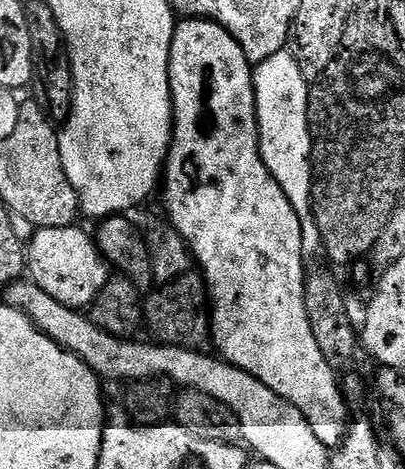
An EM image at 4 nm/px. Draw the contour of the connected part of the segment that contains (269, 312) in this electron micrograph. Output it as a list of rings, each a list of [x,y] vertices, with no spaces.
[[[189,17],[181,20],[176,26],[170,47],[168,60],[168,78],[172,92],[172,143],[168,146],[168,160],[162,170],[162,189],[164,185],[164,205],[168,208],[167,220],[177,229],[178,235],[188,245],[191,256],[198,262],[199,272],[202,274],[207,292],[210,294],[210,337],[221,349],[223,360],[230,365],[250,375],[257,377],[262,383],[298,409],[309,421],[310,427],[329,450],[335,450],[346,436],[346,426],[349,424],[349,406],[342,392],[341,382],[338,380],[337,370],[330,363],[326,363],[326,355],[318,351],[318,339],[314,339],[314,331],[310,327],[310,319],[306,311],[304,298],[304,225],[296,214],[296,205],[283,193],[283,184],[272,177],[264,166],[260,157],[262,138],[256,126],[256,92],[252,86],[254,72],[253,62],[246,59],[242,47],[228,33],[224,26],[216,21],[205,21],[202,17]]]

